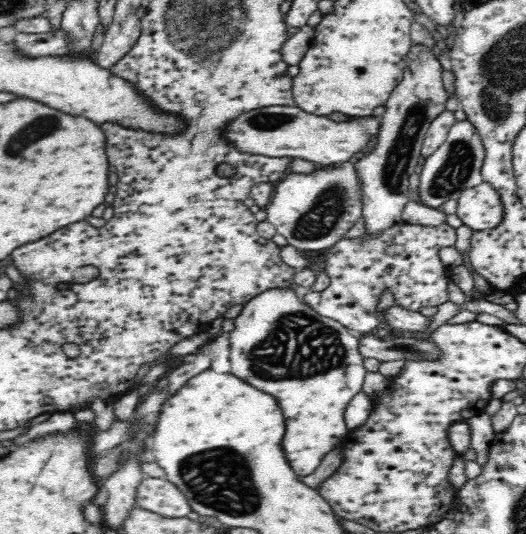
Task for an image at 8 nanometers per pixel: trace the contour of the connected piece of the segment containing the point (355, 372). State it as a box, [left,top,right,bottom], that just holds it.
[228,288,368,476]

